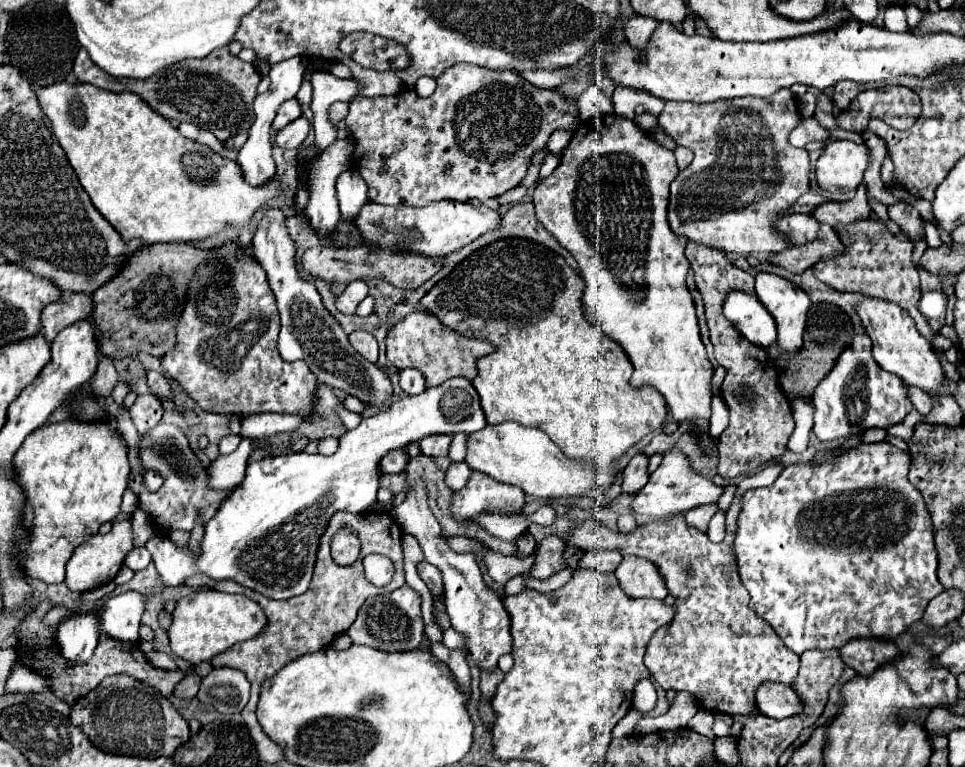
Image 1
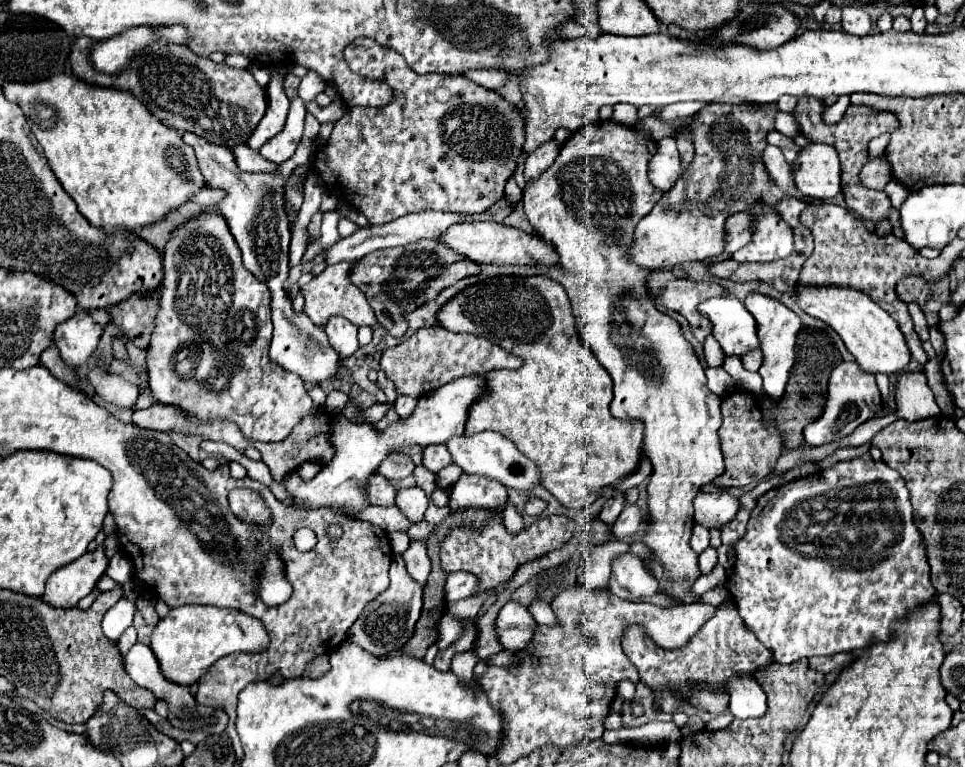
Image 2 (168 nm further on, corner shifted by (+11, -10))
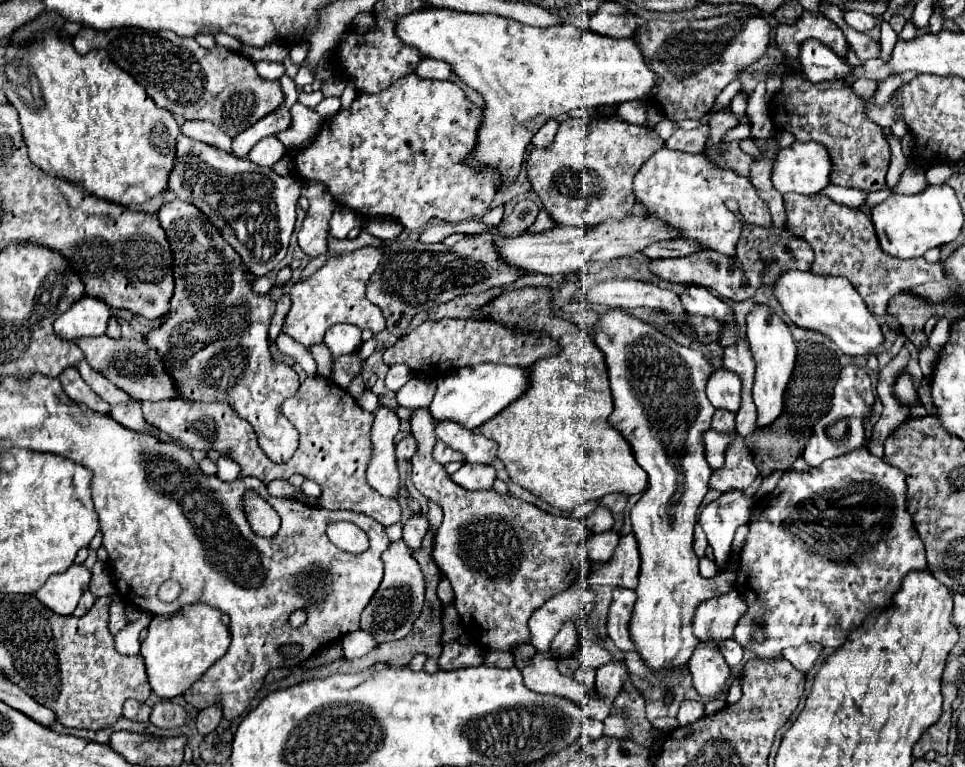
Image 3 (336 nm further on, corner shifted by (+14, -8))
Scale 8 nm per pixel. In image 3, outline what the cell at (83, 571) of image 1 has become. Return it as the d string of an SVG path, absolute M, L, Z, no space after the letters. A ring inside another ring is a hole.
M72 565L66 573L50 575L36 591L36 597L56 615L72 615L82 593L88 589L90 571L84 565Z

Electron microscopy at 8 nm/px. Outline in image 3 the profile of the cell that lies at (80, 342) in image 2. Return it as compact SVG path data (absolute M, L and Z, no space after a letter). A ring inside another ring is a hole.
M84 295L56 319L54 331L62 339L102 335L106 331L110 317L112 309L104 301Z

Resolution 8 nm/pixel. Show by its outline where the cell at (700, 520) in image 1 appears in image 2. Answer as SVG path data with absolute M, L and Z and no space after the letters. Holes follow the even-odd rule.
M695 523L689 545L691 545L691 549L693 549L695 553L701 553L703 549L707 549L707 547L709 547L709 531L707 531L703 525Z

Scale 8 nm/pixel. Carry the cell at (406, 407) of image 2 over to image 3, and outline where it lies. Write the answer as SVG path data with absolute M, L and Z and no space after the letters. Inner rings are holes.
M416 409L410 425L418 441L418 451L412 457L412 483L444 511L432 557L452 583L454 607L466 623L464 631L490 651L514 651L530 643L528 617L548 597L572 585L576 579L572 559L590 531L578 519L548 515L512 495L500 495L494 489L468 491L456 485L446 469L432 459L436 435L428 409Z

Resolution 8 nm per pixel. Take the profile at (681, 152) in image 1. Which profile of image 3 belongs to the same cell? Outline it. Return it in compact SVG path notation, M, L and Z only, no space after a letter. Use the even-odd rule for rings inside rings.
M700 125L690 131L678 129L670 137L670 147L678 149L678 151L688 151L688 153L702 153L706 139L708 139L708 133L710 133L708 125Z

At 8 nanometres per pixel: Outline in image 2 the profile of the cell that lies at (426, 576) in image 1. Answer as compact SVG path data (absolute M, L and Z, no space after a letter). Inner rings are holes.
M411 541L409 549L403 553L407 573L411 579L415 579L419 585L427 583L427 577L431 573L431 561L427 557L427 545L421 541Z

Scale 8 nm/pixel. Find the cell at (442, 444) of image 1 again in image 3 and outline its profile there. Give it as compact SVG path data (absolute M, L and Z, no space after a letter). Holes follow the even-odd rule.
M438 441L436 447L434 447L434 459L436 459L438 463L442 463L442 465L446 465L446 463L450 463L450 461L460 461L460 463L464 463L464 455L458 453L458 451L454 451L454 449L450 449L450 447L444 445L442 441Z

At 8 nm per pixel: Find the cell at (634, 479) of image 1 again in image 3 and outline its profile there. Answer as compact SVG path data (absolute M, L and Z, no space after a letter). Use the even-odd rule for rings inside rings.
M598 505L596 511L594 511L590 517L586 517L582 523L584 523L592 533L602 533L602 531L610 531L610 529L612 529L614 519L612 519L612 513L610 513L606 507Z

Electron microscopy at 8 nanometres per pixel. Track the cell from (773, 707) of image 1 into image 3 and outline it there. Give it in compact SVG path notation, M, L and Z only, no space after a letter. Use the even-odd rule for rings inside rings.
M700 643L688 663L692 675L692 687L702 695L716 699L730 677L730 667L726 665L716 643Z

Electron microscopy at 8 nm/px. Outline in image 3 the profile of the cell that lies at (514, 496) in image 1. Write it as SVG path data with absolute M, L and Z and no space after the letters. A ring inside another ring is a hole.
M464 463L454 475L452 481L462 485L464 489L476 491L476 489L488 489L492 487L496 479L496 471L492 465L480 465L480 463Z

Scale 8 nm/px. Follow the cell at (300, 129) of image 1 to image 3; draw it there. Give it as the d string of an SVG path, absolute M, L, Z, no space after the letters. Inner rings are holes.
M264 137L264 141L258 141L248 153L248 159L260 167L272 167L276 161L282 159L284 153L286 149L276 137Z

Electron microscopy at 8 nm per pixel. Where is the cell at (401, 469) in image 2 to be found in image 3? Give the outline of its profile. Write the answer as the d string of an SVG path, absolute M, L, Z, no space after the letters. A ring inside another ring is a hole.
M408 435L396 445L396 459L406 459L408 461L416 453L416 449L418 449L418 445L416 445L414 435Z

